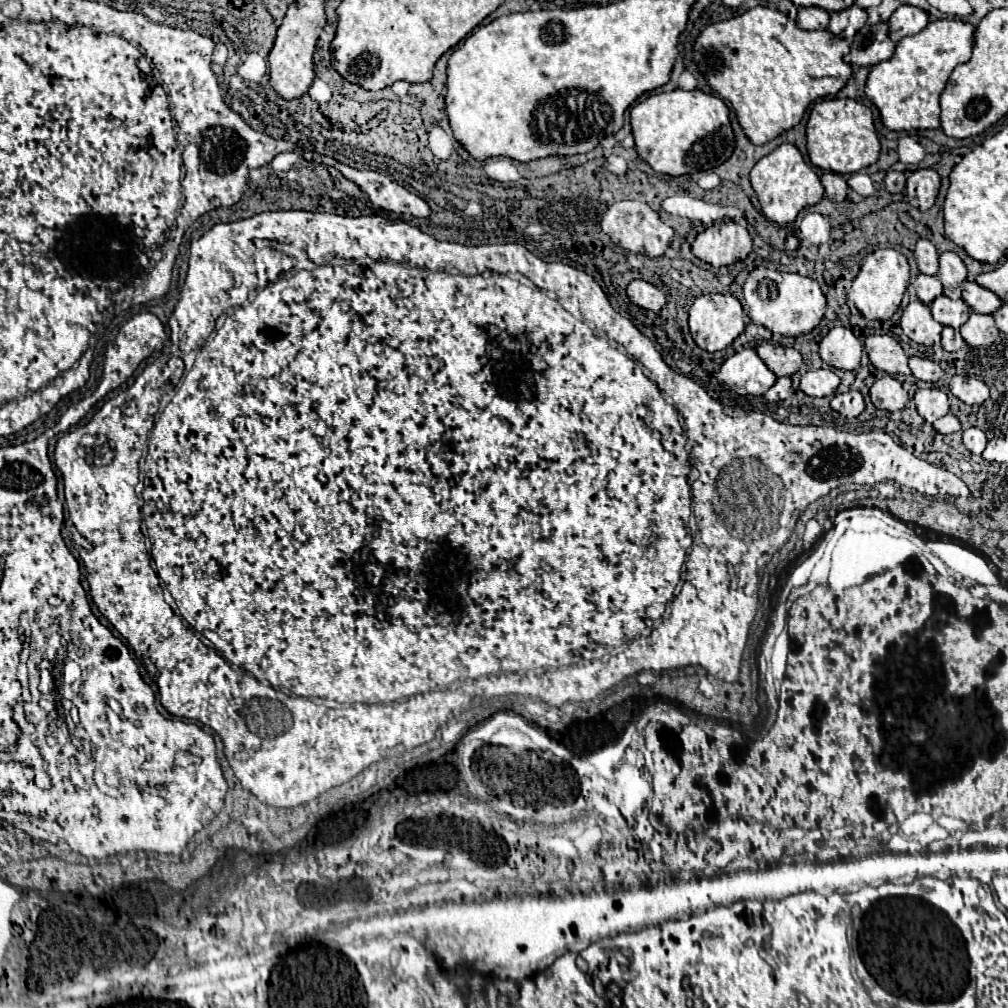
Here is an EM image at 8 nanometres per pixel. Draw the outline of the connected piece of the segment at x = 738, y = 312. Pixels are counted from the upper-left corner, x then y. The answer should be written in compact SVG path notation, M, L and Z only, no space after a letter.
M706 294L690 308L688 326L698 348L718 352L730 346L744 332L744 310L730 294Z

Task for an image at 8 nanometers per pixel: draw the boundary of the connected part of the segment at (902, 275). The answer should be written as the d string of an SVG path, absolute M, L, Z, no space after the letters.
M886 248L886 250L874 250L872 254L868 254L862 262L860 274L854 278L852 282L852 290L850 290L850 298L854 302L854 306L862 312L862 316L870 318L870 320L888 320L892 318L892 314L898 310L902 296L908 288L908 278L910 278L910 266L904 254Z

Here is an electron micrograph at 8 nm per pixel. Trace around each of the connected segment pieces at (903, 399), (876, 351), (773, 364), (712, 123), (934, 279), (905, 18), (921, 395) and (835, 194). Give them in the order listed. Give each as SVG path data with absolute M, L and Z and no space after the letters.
M892 376L878 378L870 388L870 400L878 410L896 412L902 410L908 402L908 392L902 388L902 384Z
M888 334L868 336L864 348L868 352L872 366L878 372L886 372L886 374L892 374L892 376L898 376L898 374L910 376L908 356L904 354L904 350L896 342L896 338L888 336Z
M762 342L756 348L758 358L780 378L780 376L792 376L802 366L802 356L794 348L784 346L772 346L768 342Z
M700 90L652 94L632 106L630 124L636 152L658 174L682 176L700 170L712 170L726 162L734 150L734 134L726 102Z
M918 274L914 280L914 290L920 302L924 302L926 306L930 306L934 302L934 298L938 298L942 294L942 282L938 280L938 276L926 276L926 274Z
M900 6L888 20L888 34L890 40L898 42L904 36L920 32L928 24L928 14L916 6Z
M924 388L924 390L918 390L914 394L914 404L916 404L916 410L918 414L926 420L926 422L934 422L942 416L948 414L948 408L950 408L950 402L948 402L948 396L938 390L938 388Z
M826 172L826 174L822 176L822 186L824 186L824 190L826 190L826 198L830 198L830 200L834 200L834 202L844 202L848 184L846 184L846 180L844 180L840 174Z

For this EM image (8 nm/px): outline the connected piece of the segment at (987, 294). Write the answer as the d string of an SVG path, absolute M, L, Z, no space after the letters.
M968 280L962 284L962 300L978 314L994 314L1002 306L1002 300L994 292Z

